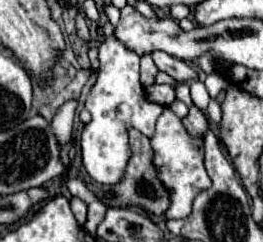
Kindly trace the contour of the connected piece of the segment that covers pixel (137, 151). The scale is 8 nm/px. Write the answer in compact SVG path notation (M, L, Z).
M131 129L129 145L131 145L131 161L127 165L127 173L125 173L123 181L119 181L115 185L113 199L109 199L105 203L107 205L137 205L137 207L143 207L151 215L163 215L167 211L167 205L169 205L169 193L167 193L167 189L163 189L161 181L155 175L155 167L153 167L153 161L151 161L149 139L143 137L143 133Z

